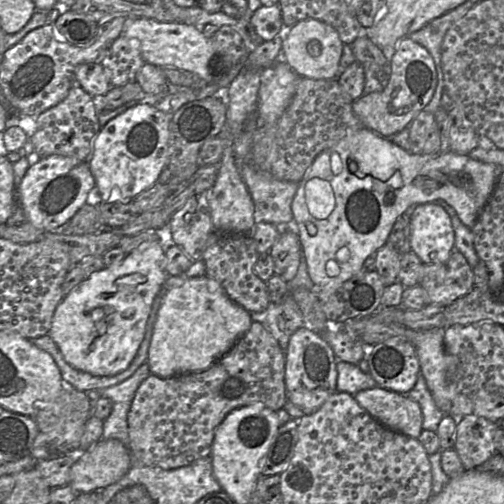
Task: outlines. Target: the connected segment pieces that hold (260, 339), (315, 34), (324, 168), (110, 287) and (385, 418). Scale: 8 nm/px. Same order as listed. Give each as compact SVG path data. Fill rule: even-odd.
M252 322L244 336L208 369L170 378L150 374L138 387L128 413L128 450L132 459L148 467L173 470L210 457L215 430L229 412L252 404L262 404L275 412L283 408L287 401L284 369L285 352L260 323Z
M305 19L284 32L282 59L300 77L310 79L338 79L344 43L335 28L316 19Z
M366 127L349 133L333 147L316 156L299 182L291 203L301 254L305 257L313 284L320 288L338 288L360 272L365 259L387 243L388 235L398 217L418 204L443 200L455 210L466 227L472 228L488 203L502 171L503 168L497 164L478 161L468 154L458 154L451 150L436 155L412 154L395 145L391 139ZM315 177L329 182L335 198L333 211L323 220L318 220L310 214L305 201L305 185ZM307 223L315 225L317 232L314 236L308 233Z
M168 243L141 245L120 263L82 281L58 304L48 335L71 366L95 376L113 376L128 368L144 338L153 301L167 277L164 250Z
M374 387L353 396L374 419L389 429L415 439L423 430L420 405L405 395Z

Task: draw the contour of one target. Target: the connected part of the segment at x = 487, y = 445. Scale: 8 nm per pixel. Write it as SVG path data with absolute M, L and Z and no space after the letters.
M475 415L457 418L454 449L465 470L476 469L497 453L494 437L498 422Z

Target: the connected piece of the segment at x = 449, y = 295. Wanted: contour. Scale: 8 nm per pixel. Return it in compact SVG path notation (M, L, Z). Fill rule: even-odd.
M453 250L446 262L424 264L419 285L427 292L430 304L446 307L474 288L474 272L463 254Z

